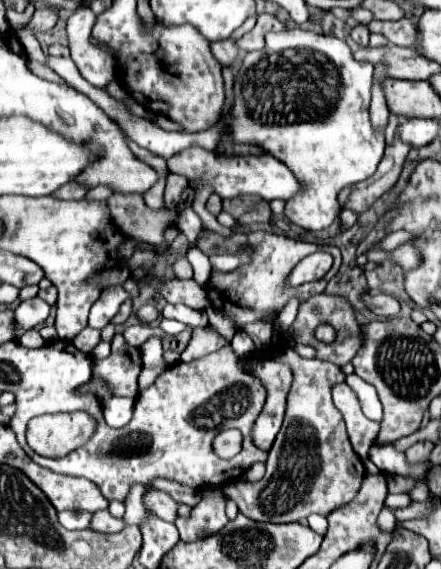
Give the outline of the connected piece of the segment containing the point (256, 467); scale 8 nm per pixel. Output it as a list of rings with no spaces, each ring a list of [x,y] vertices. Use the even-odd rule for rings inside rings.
[[[255,463],[249,470],[246,471],[243,482],[253,483],[263,478],[265,474],[265,463]]]

